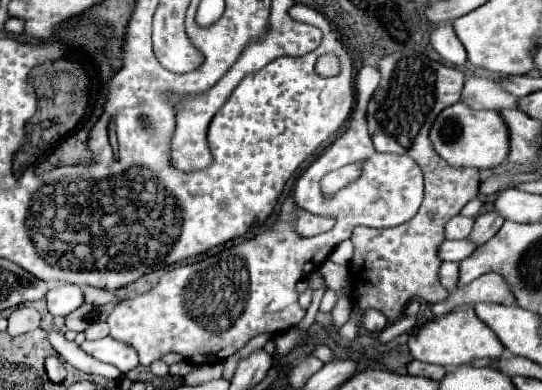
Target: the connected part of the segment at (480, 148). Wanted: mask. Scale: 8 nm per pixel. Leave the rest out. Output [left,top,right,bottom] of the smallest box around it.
[430,103,508,169]

